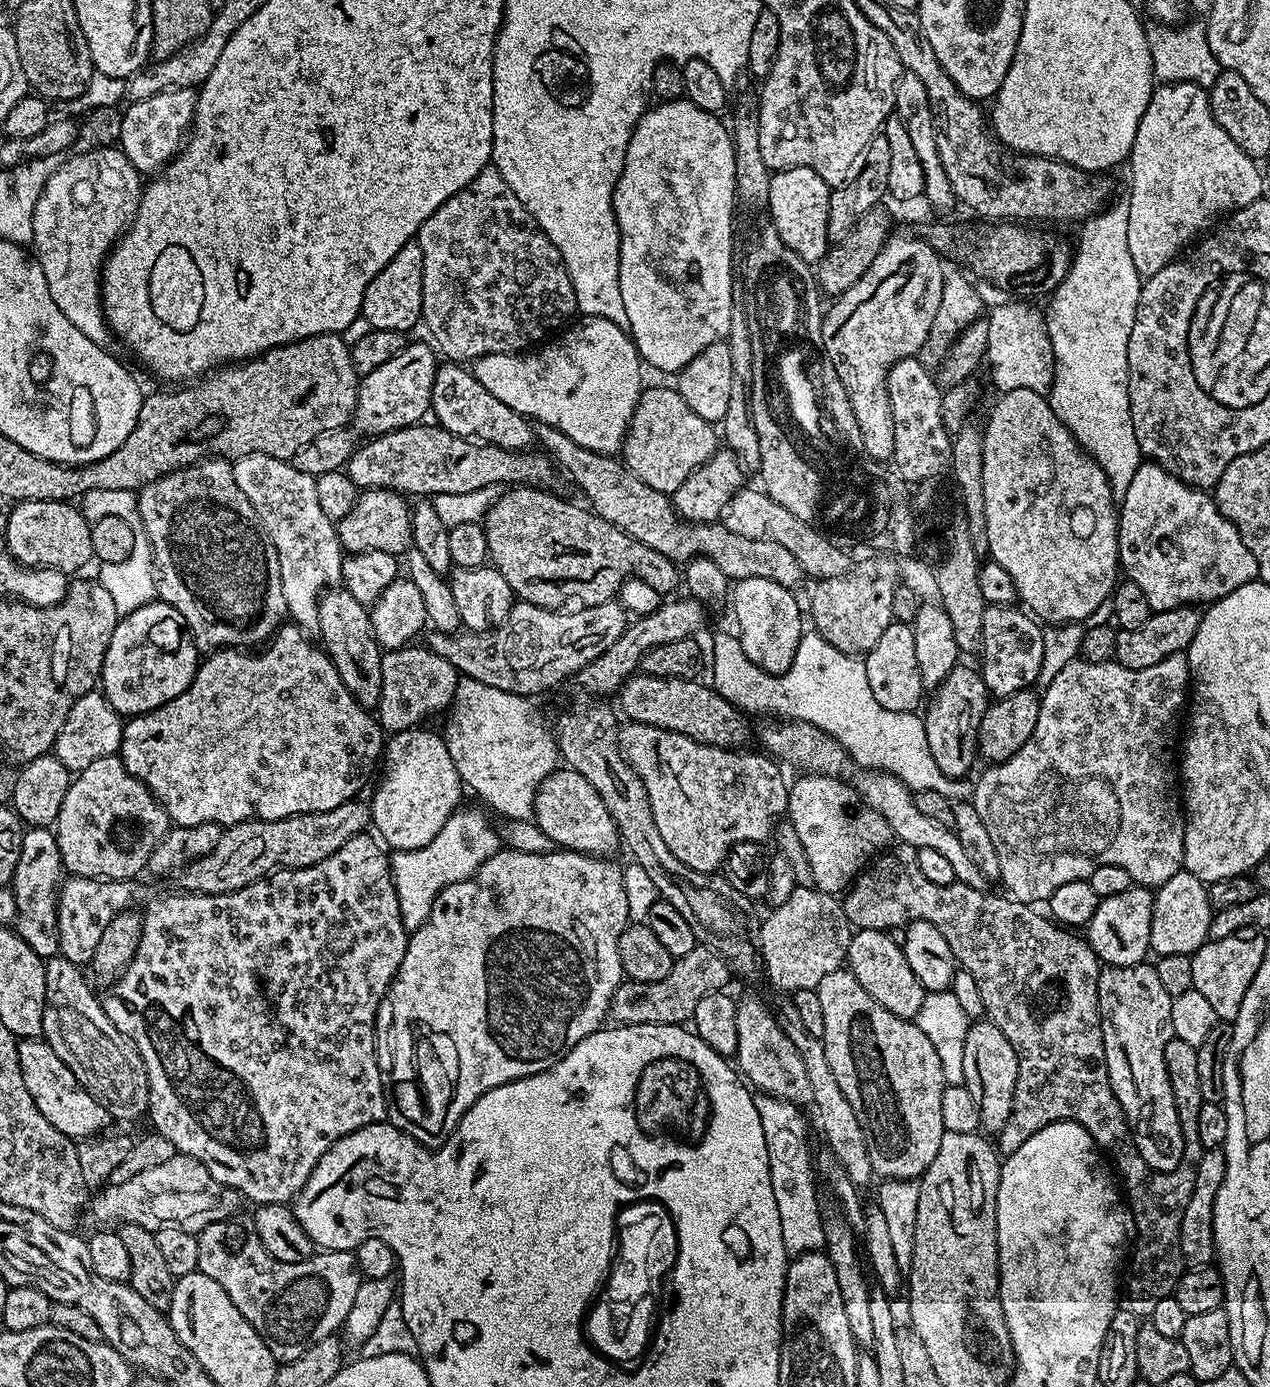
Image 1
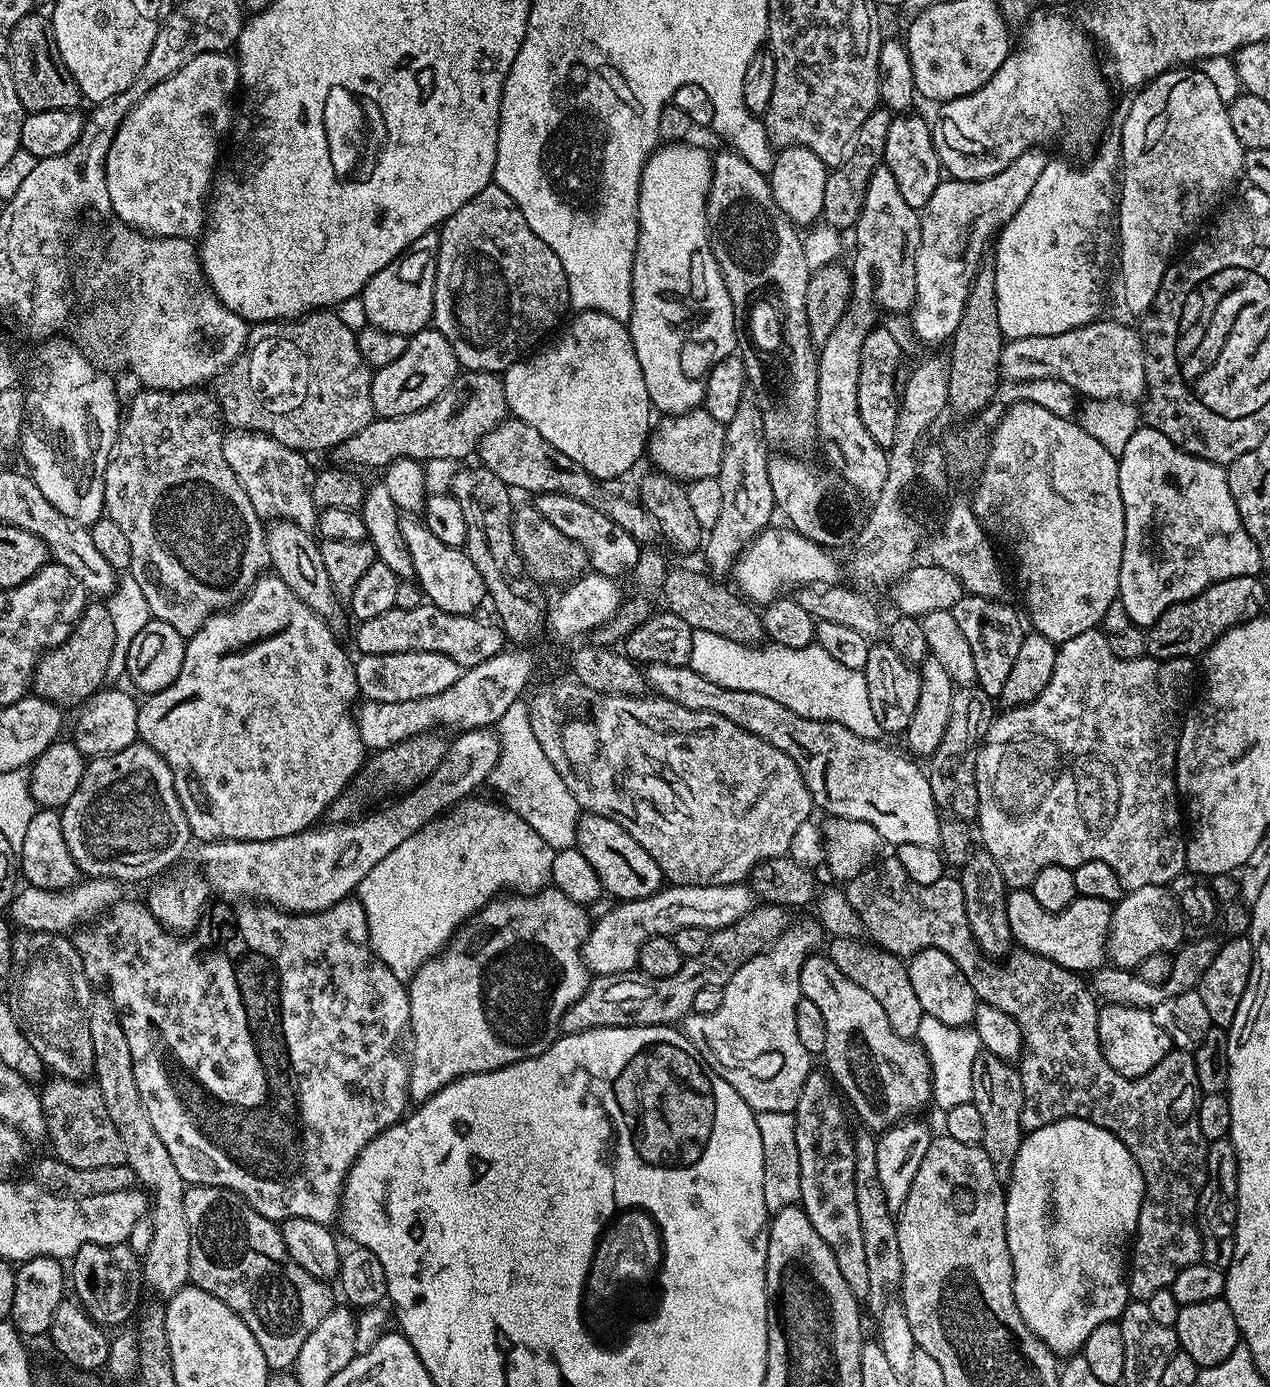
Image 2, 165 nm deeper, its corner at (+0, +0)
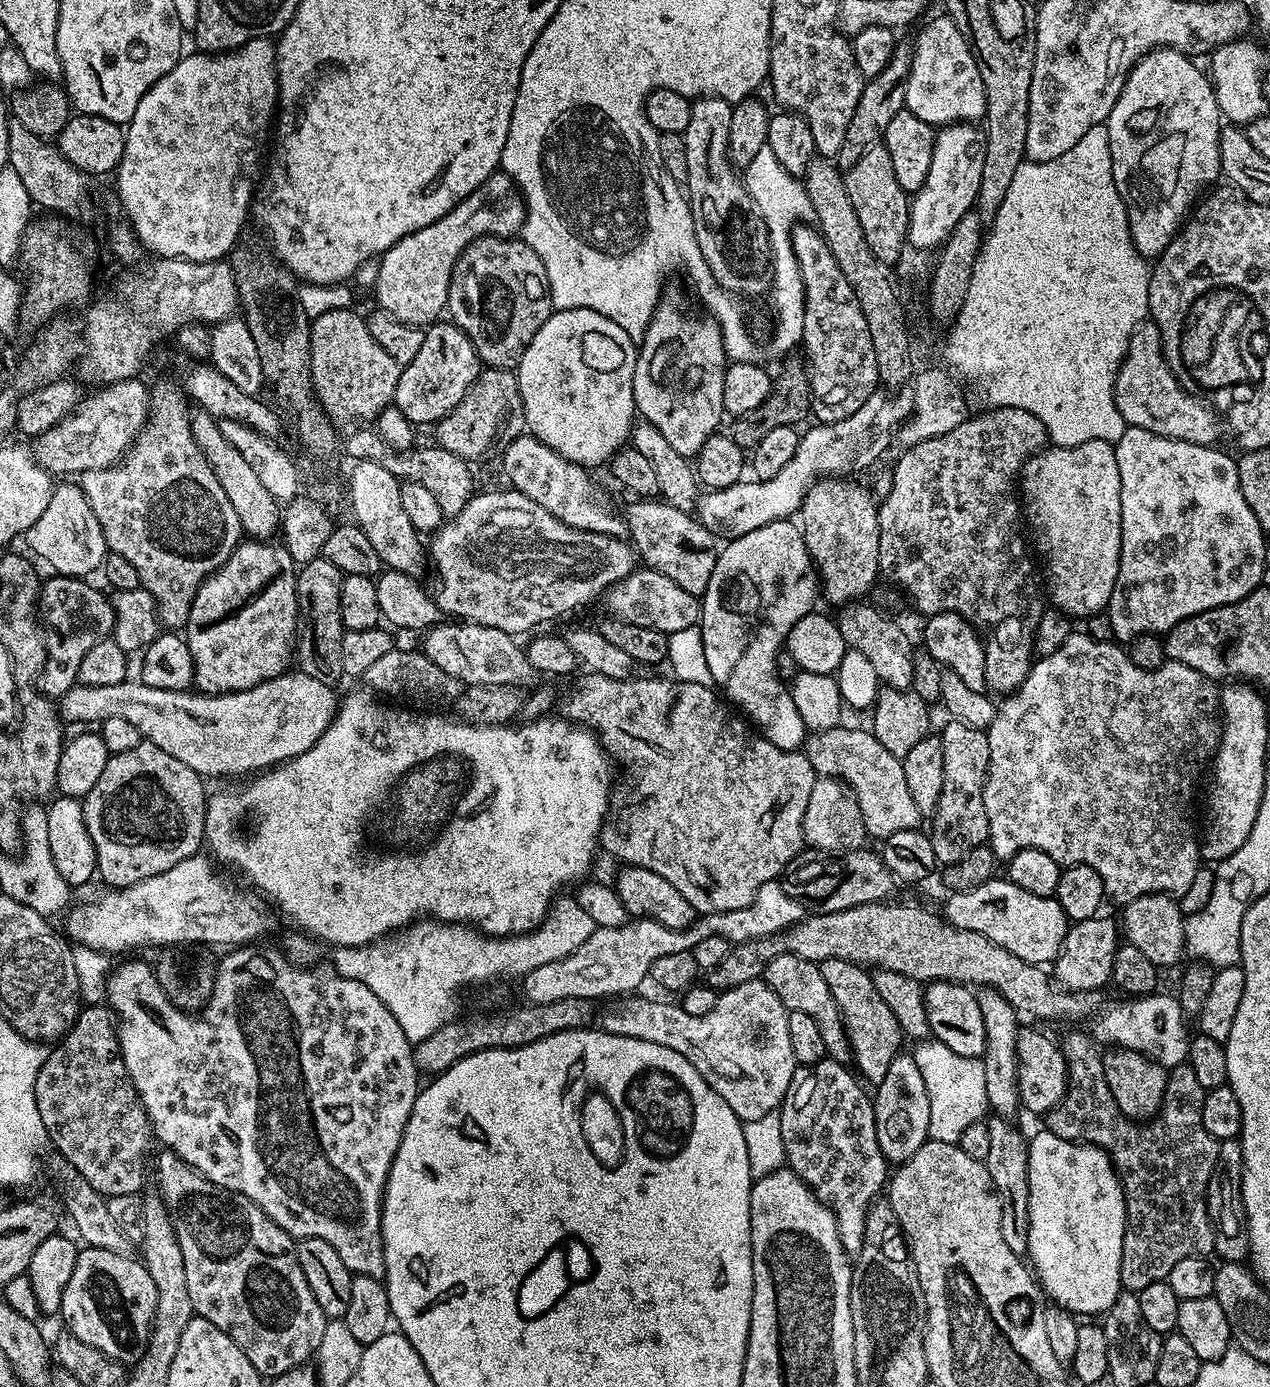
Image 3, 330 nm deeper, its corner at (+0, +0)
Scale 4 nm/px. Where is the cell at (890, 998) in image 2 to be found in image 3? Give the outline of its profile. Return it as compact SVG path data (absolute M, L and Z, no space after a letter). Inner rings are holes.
M832 956L829 960L819 961L819 966L822 978L826 978L826 986L830 986L830 994L834 994L834 1002L838 1006L840 1016L844 1019L844 1031L848 1033L850 1056L853 1061L856 1059L855 1071L865 1081L868 1079L869 1085L880 1084L882 1078L886 1078L886 1070L890 1070L890 1062L894 1062L894 1058L902 1050L900 1048L902 1033L898 1026L898 1018L894 1018L890 1006L882 1002L878 990L874 990L871 975L861 965Z

